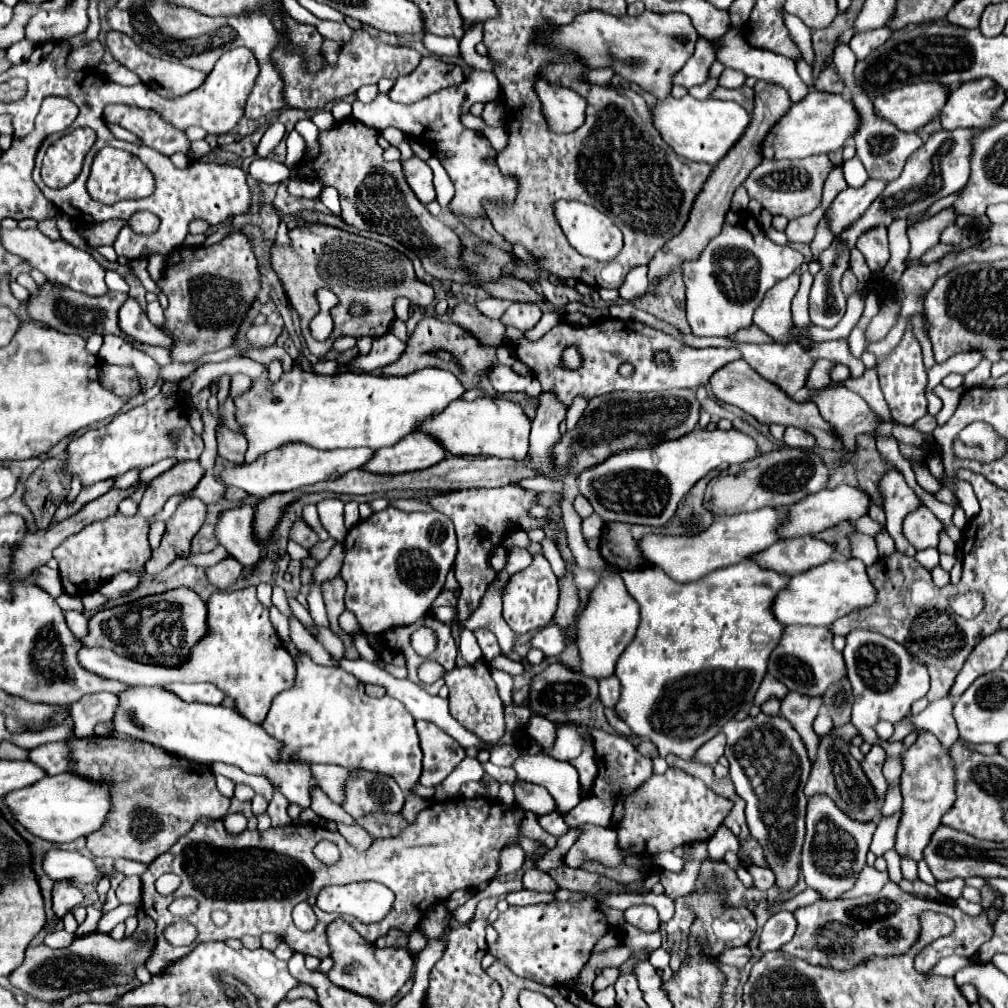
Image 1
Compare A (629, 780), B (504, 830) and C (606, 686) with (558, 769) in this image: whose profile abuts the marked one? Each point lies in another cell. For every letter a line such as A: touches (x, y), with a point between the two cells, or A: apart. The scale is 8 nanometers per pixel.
A: touches (573, 807)
B: apart
C: apart

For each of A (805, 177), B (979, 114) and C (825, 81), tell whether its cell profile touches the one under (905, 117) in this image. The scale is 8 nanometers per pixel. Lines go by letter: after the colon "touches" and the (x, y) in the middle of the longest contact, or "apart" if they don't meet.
A: apart
B: touches (944, 104)
C: apart

